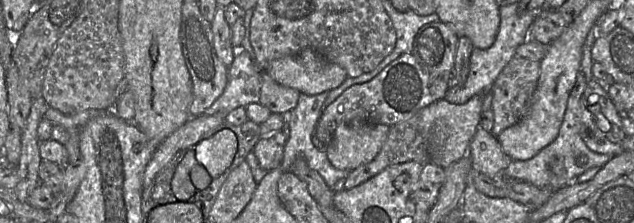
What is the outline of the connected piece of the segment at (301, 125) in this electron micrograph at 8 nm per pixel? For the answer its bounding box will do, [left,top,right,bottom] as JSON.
[280,92,350,188]

